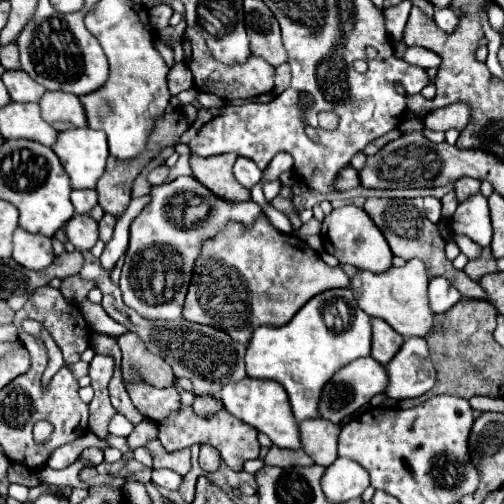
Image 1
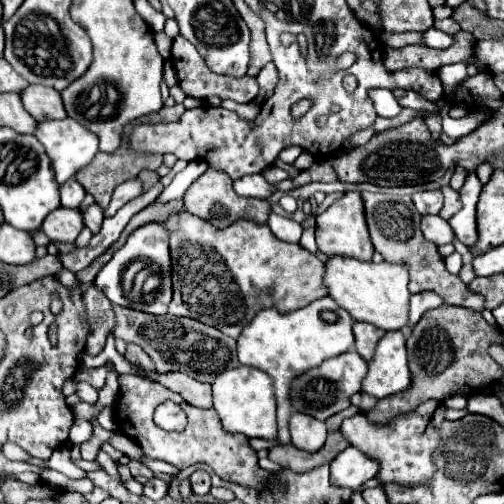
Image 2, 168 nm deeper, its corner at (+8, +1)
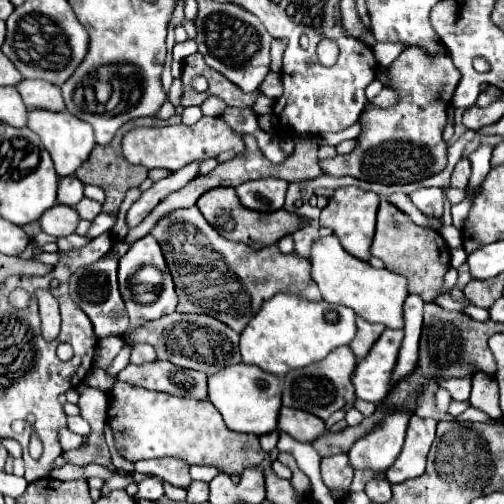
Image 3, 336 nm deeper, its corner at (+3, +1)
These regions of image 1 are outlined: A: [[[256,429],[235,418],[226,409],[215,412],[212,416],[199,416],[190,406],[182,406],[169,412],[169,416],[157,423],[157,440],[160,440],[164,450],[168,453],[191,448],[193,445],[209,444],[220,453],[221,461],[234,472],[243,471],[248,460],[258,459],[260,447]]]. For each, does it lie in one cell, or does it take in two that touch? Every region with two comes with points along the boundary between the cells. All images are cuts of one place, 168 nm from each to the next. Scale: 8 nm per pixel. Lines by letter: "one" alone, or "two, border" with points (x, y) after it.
A: one

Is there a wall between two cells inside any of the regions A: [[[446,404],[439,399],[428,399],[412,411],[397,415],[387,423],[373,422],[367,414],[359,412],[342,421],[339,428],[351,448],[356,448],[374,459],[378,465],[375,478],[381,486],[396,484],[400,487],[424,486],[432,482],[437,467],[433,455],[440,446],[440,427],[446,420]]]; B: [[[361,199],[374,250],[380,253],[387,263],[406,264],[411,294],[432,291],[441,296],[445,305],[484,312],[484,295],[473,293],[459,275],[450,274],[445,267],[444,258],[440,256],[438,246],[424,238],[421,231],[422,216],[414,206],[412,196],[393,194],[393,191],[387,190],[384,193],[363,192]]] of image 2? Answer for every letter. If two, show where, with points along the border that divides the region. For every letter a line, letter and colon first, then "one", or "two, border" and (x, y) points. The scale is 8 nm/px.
A: one
B: one

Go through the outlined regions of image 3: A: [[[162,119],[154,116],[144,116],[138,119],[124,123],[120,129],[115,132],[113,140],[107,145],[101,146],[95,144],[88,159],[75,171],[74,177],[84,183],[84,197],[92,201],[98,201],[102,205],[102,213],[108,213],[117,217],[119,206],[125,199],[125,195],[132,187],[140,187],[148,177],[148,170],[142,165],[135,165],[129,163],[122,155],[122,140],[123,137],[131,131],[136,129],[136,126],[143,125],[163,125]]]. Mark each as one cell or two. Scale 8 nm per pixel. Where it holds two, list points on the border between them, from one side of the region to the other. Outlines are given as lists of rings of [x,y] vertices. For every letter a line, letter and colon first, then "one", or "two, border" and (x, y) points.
A: two, border (84, 186), (96, 184), (105, 191), (105, 201), (102, 206)

